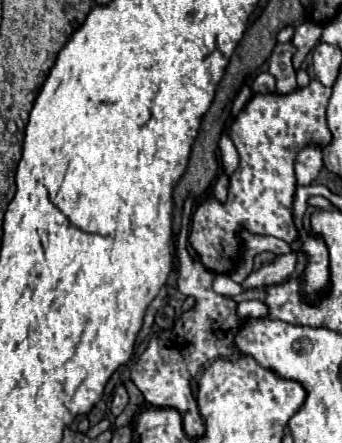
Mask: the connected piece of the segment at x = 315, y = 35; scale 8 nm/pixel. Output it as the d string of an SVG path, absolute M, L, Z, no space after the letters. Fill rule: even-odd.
M304 22L296 28L294 38L292 38L292 44L296 46L296 54L292 58L296 68L300 68L306 54L320 42L320 34L322 34L322 26L314 24L314 22Z

